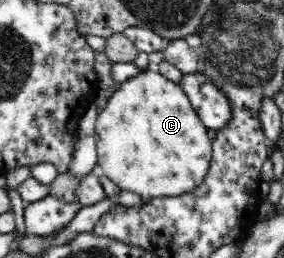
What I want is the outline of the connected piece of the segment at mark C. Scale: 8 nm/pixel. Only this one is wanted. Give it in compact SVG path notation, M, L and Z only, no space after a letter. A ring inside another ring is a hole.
M154 68L134 76L117 85L106 107L96 117L94 146L98 159L97 170L113 181L119 190L132 191L143 199L174 197L191 191L202 182L208 170L212 132L201 123L189 98L178 84L167 80Z

